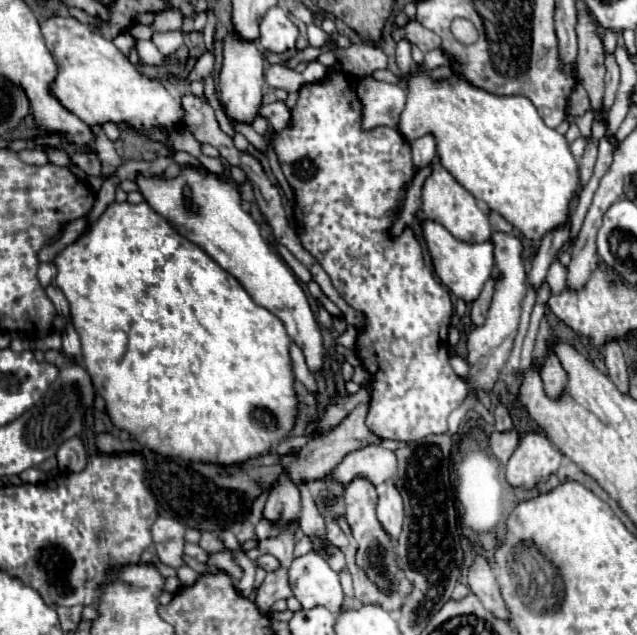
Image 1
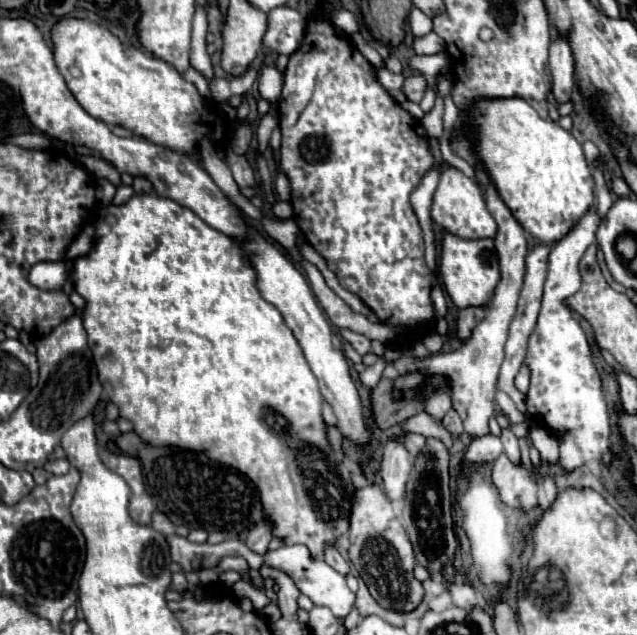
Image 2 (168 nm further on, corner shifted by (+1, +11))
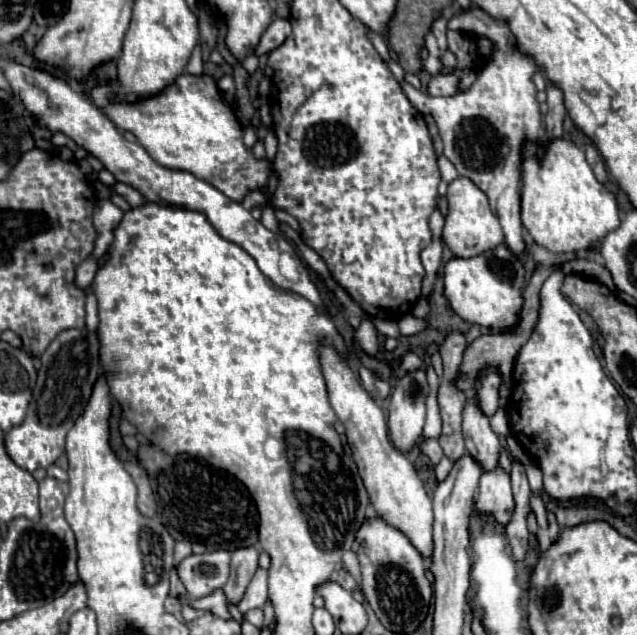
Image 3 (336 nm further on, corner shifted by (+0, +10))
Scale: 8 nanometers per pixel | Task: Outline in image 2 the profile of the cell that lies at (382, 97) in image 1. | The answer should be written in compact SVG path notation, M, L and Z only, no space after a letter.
M411 75L405 81L405 95L409 97L409 101L419 103L423 99L423 93L427 89L427 81L423 75Z

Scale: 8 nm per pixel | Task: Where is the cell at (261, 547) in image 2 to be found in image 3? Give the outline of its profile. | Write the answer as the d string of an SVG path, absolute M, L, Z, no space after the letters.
M254 546L248 548L238 548L232 552L232 562L230 562L230 578L224 586L224 594L228 598L228 602L238 604L238 600L242 598L250 578L254 576L254 572L258 570L258 550Z

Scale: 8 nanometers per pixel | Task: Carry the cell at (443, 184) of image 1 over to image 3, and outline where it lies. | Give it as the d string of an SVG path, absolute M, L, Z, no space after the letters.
M458 176L456 180L452 180L448 184L446 200L448 200L448 214L446 214L442 240L452 250L454 256L470 258L474 254L482 254L486 250L492 250L494 246L504 242L502 226L500 226L498 218L492 214L486 194L472 180L468 180L464 176Z

